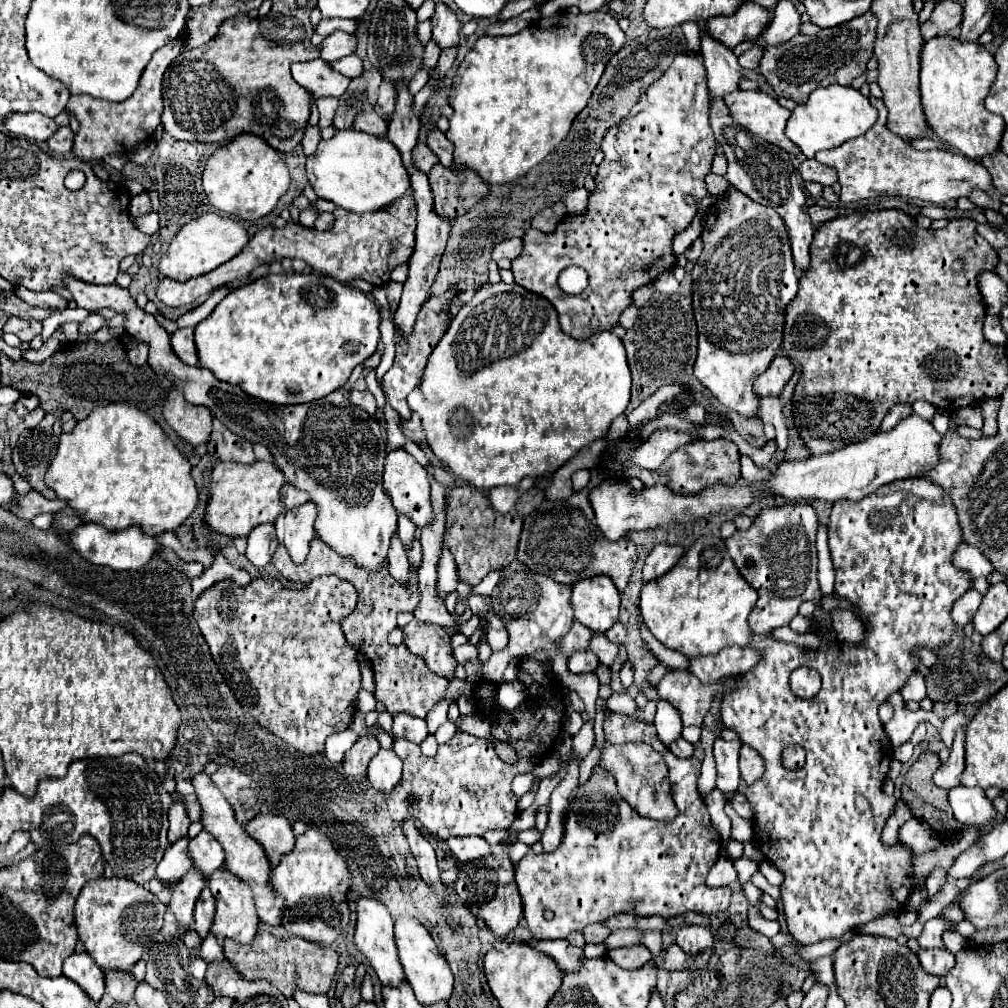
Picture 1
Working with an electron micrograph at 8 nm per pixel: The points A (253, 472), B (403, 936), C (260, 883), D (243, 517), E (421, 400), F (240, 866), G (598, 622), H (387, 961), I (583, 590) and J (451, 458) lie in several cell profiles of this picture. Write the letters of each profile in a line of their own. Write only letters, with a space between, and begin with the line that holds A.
A D
B
C F
E J
G I
H

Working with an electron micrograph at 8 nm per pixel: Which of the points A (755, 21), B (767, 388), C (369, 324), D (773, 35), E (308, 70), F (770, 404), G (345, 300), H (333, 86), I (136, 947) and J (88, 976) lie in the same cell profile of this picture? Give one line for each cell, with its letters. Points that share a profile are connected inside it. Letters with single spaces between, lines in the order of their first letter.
A
B
C G
D
E H
F
I
J

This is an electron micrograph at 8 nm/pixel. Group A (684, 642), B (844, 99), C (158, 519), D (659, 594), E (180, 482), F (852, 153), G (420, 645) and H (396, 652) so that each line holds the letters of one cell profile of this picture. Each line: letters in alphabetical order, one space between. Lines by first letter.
A D
B
C E
F
G
H

